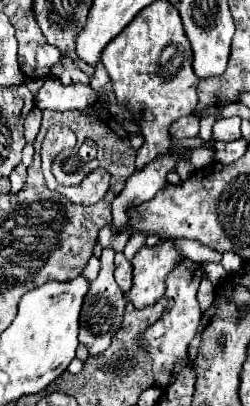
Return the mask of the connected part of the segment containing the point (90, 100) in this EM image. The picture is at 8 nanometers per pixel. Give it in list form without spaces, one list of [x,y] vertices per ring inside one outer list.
[[[50,76],[46,78],[44,86],[36,94],[36,106],[40,110],[52,108],[52,110],[80,110],[96,104],[96,92],[90,84],[70,84],[64,86],[58,82],[58,78]]]

